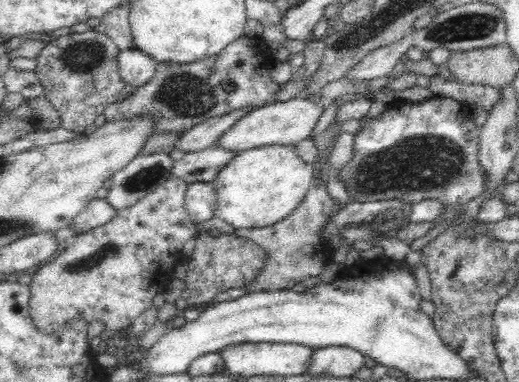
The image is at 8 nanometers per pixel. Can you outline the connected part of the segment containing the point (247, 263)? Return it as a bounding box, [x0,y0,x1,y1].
[185,231,266,306]

